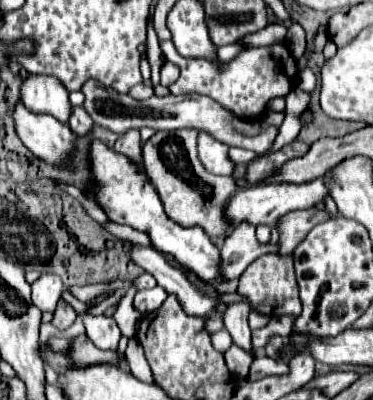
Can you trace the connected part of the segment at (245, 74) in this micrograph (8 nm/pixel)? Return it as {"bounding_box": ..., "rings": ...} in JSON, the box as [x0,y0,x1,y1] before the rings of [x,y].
{"bounding_box":[160,41,298,119],"rings":[[[160,41],[160,49],[162,49],[164,57],[180,69],[178,81],[168,87],[172,95],[184,95],[184,93],[208,95],[208,97],[216,99],[218,103],[222,103],[226,109],[230,109],[234,115],[240,115],[242,119],[262,117],[268,101],[272,101],[276,97],[286,97],[296,85],[298,61],[286,43],[246,49],[246,51],[240,51],[232,61],[220,63],[220,65],[212,63],[208,59],[182,57],[174,49],[172,41]]]}

